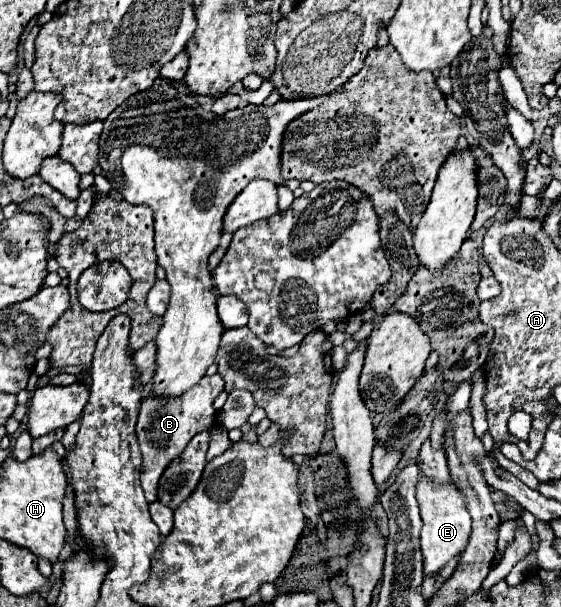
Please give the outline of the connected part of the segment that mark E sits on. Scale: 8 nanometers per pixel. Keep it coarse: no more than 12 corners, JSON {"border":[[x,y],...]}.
{"border":[[448,482],[416,488],[424,574],[462,554],[470,536],[464,496]]}

